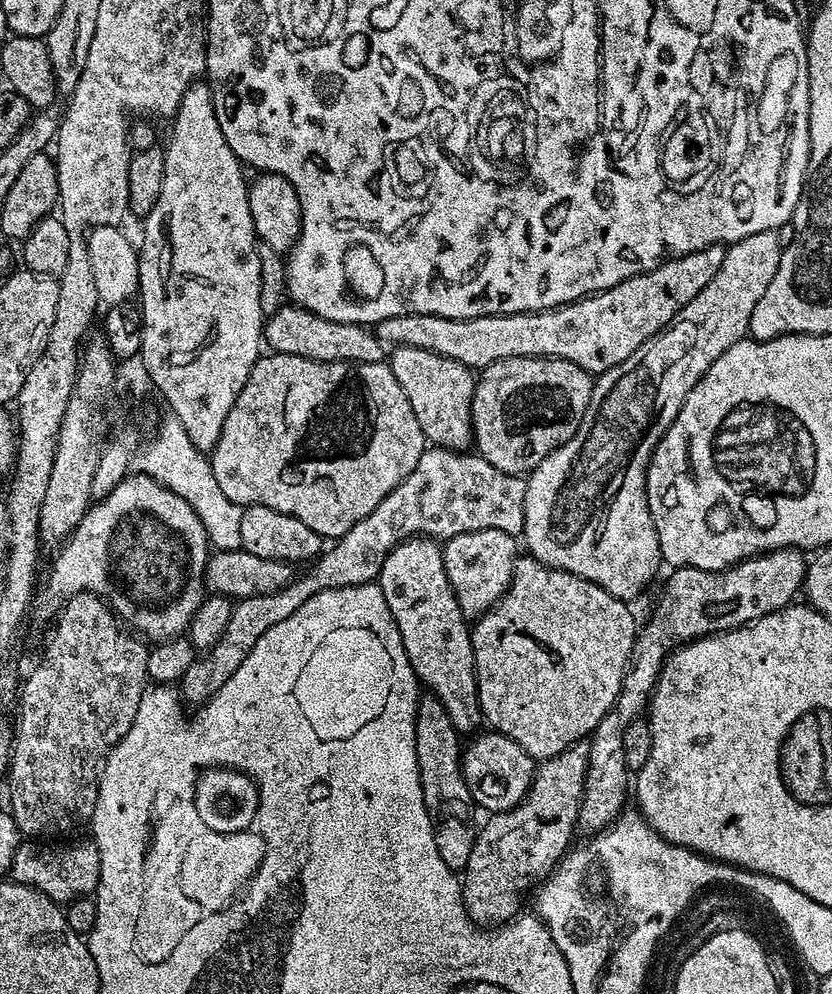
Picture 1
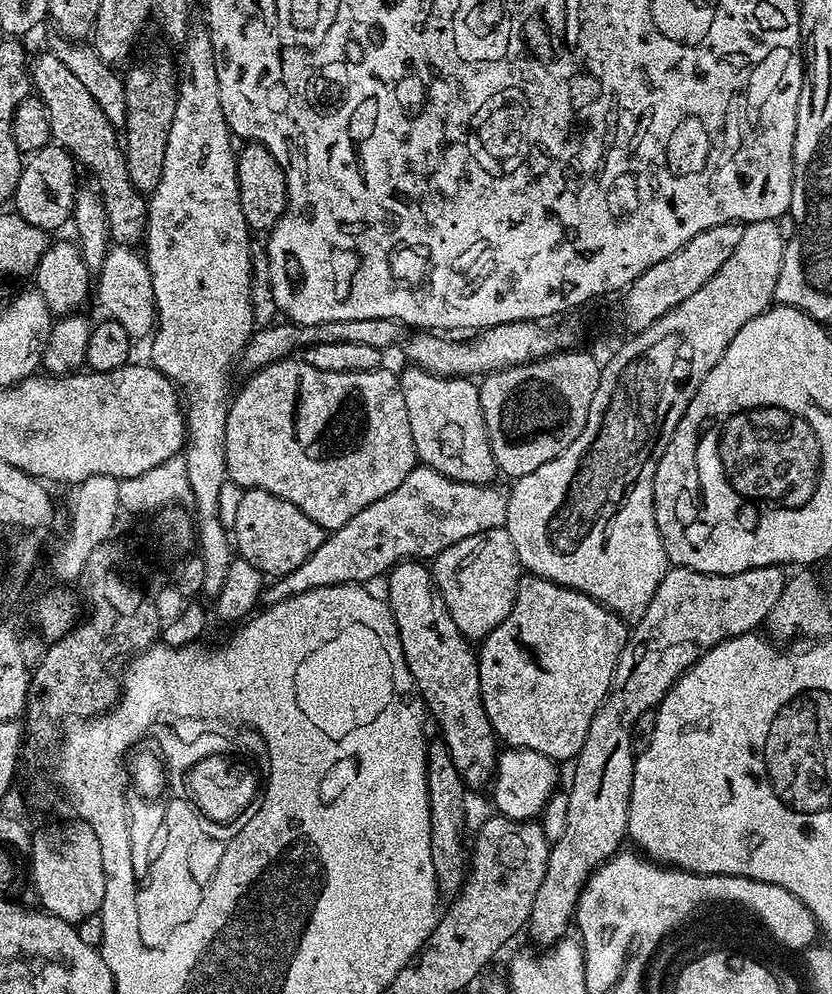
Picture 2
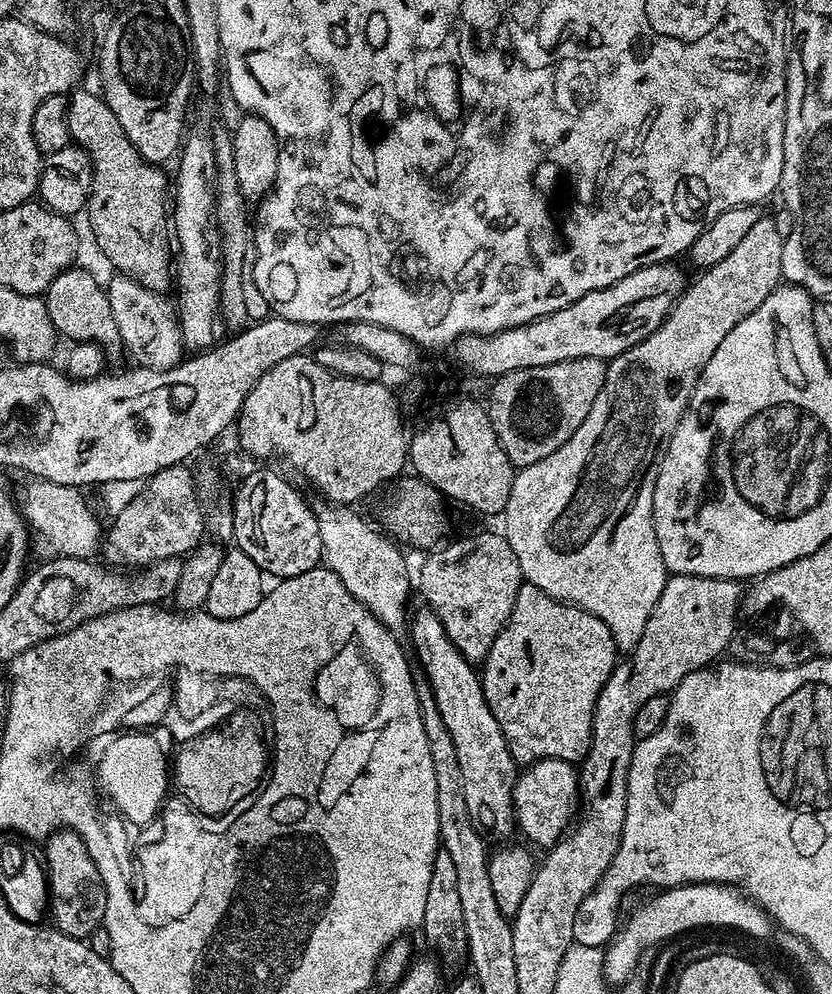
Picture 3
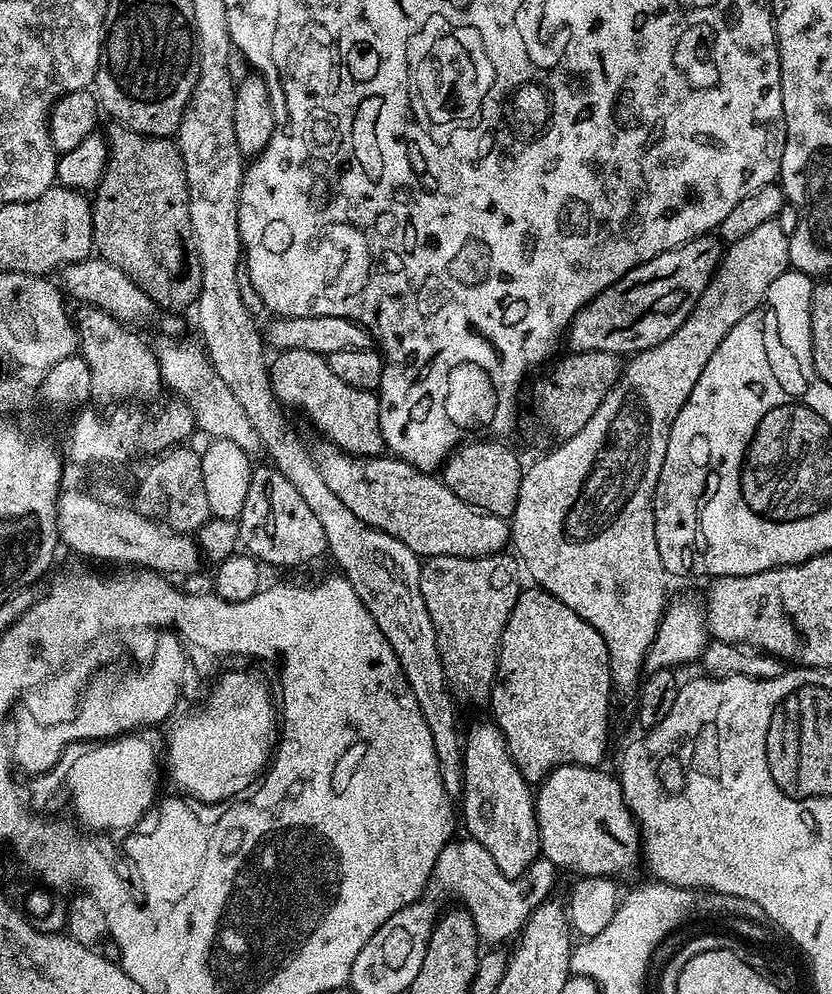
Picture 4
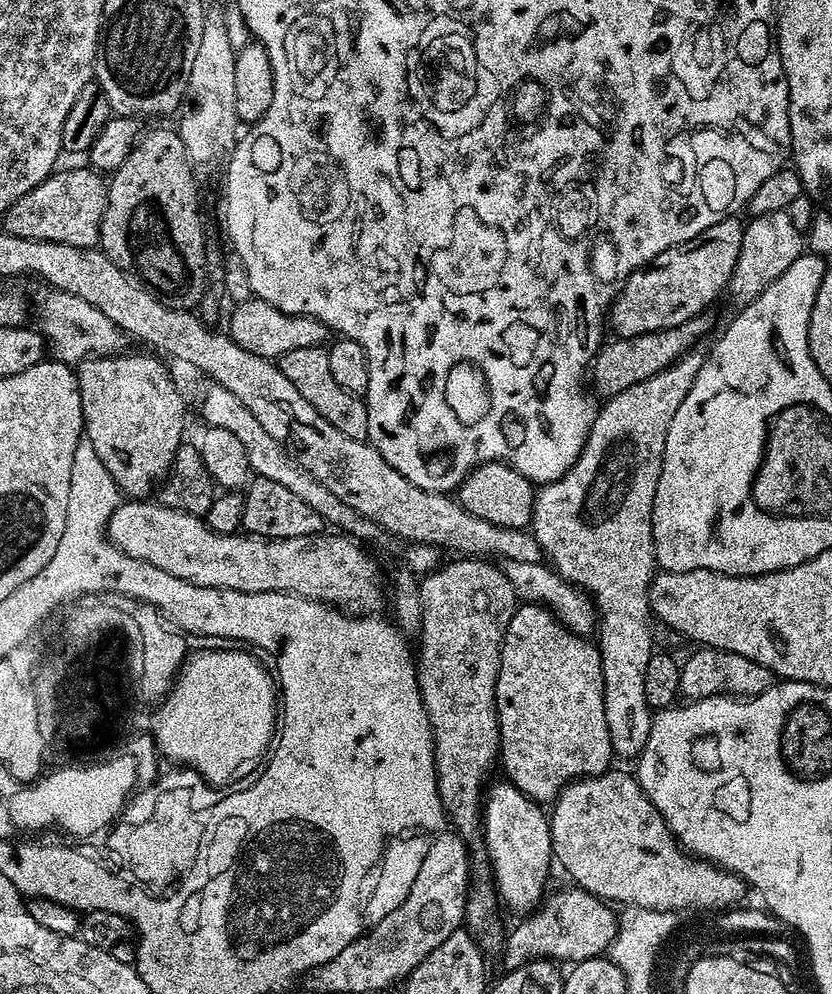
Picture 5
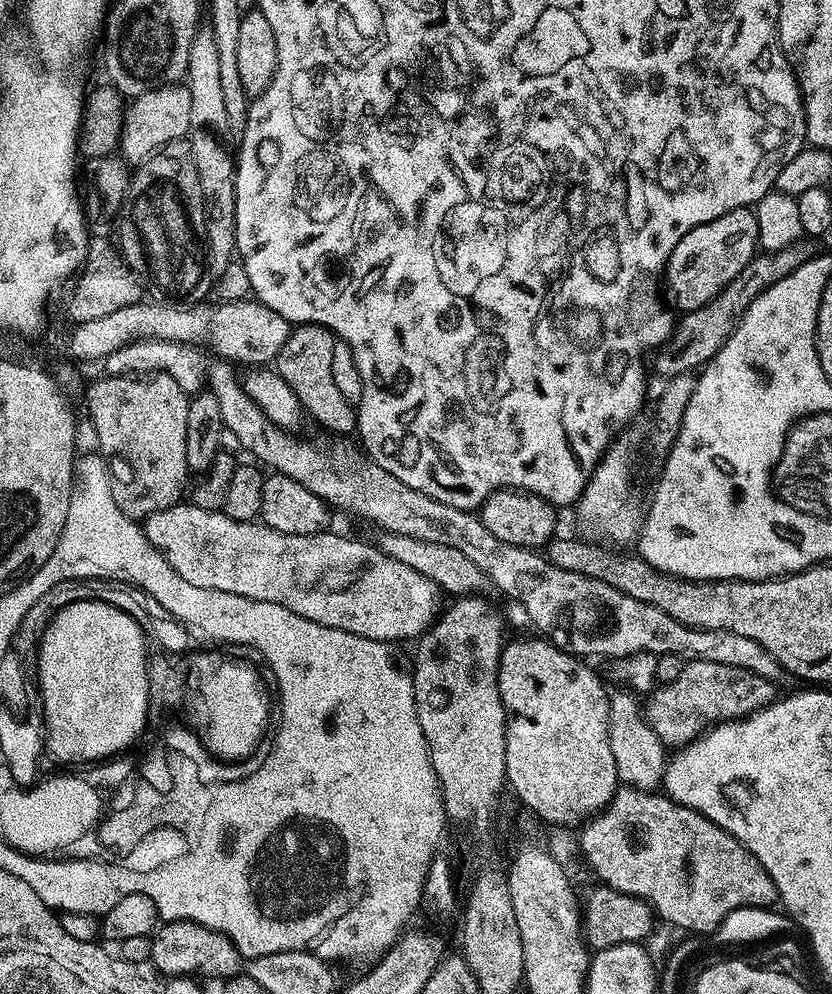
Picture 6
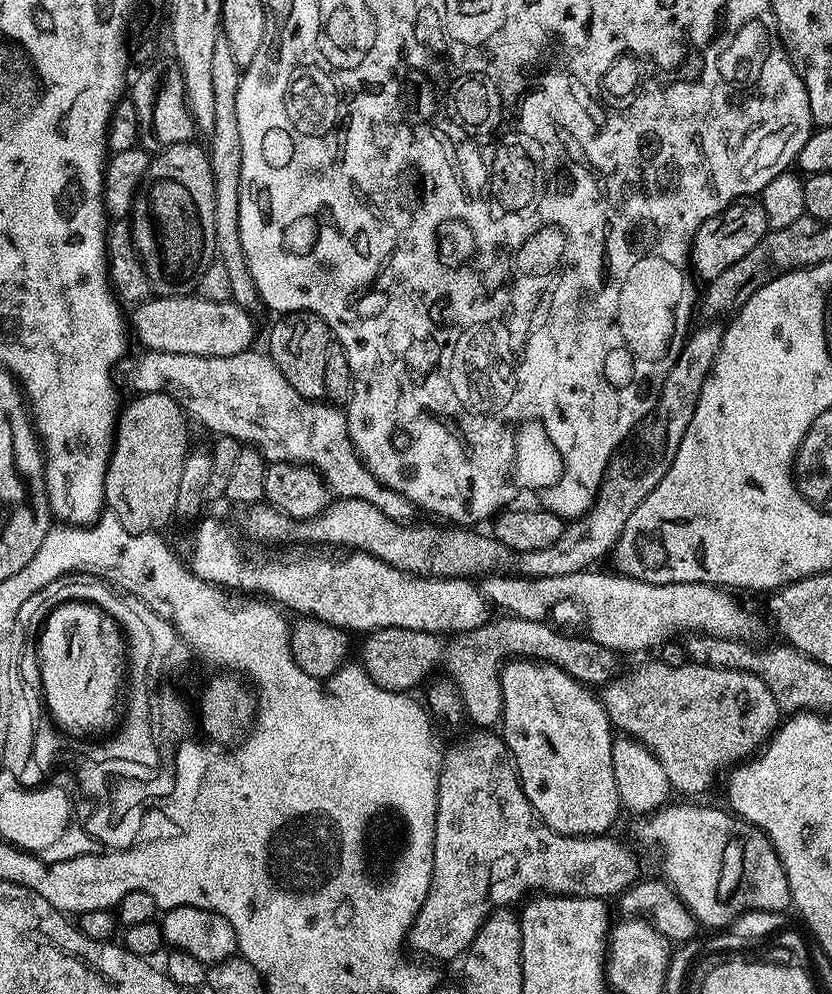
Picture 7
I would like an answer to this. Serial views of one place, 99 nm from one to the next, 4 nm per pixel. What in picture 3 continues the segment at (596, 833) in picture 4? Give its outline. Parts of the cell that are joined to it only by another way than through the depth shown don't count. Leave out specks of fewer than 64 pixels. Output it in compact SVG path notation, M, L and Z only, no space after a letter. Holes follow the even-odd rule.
M536 760L517 775L512 797L516 827L521 833L524 831L523 839L547 850L569 831L577 815L581 803L577 765L570 760Z

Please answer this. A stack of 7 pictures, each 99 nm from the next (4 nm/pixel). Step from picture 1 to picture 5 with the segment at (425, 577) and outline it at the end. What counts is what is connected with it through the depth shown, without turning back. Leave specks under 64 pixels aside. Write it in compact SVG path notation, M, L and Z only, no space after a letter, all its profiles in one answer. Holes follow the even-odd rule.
M507 782L494 784L487 789L484 798L482 813L484 849L488 851L488 861L492 867L492 878L496 891L507 911L509 908L512 912L529 914L540 907L546 895L544 887L548 884L548 871L554 868L552 835L550 834L552 821L549 813L541 805L537 804L535 800L531 800L526 794L522 794L522 790L518 790L513 784Z

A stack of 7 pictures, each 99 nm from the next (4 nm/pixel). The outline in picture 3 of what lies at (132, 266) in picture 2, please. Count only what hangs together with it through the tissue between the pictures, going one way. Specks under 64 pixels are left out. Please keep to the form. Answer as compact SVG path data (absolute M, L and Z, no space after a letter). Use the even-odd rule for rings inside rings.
M113 275L113 279L107 281L105 292L110 298L110 308L113 311L114 322L118 322L118 330L123 347L128 348L133 360L139 367L153 368L154 370L166 370L179 364L185 355L184 339L180 336L180 317L175 303L172 304L163 292L151 292L140 283L128 276Z

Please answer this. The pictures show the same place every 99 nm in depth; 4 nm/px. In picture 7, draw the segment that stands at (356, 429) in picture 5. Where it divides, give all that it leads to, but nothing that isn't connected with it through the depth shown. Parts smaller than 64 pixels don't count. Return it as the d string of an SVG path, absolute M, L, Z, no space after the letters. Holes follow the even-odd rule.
M290 312L279 317L280 320L268 332L267 355L282 370L286 382L302 394L302 398L315 400L317 402L325 399L326 390L326 354L328 348L333 344L333 337L330 335L328 327L313 316L311 312Z

